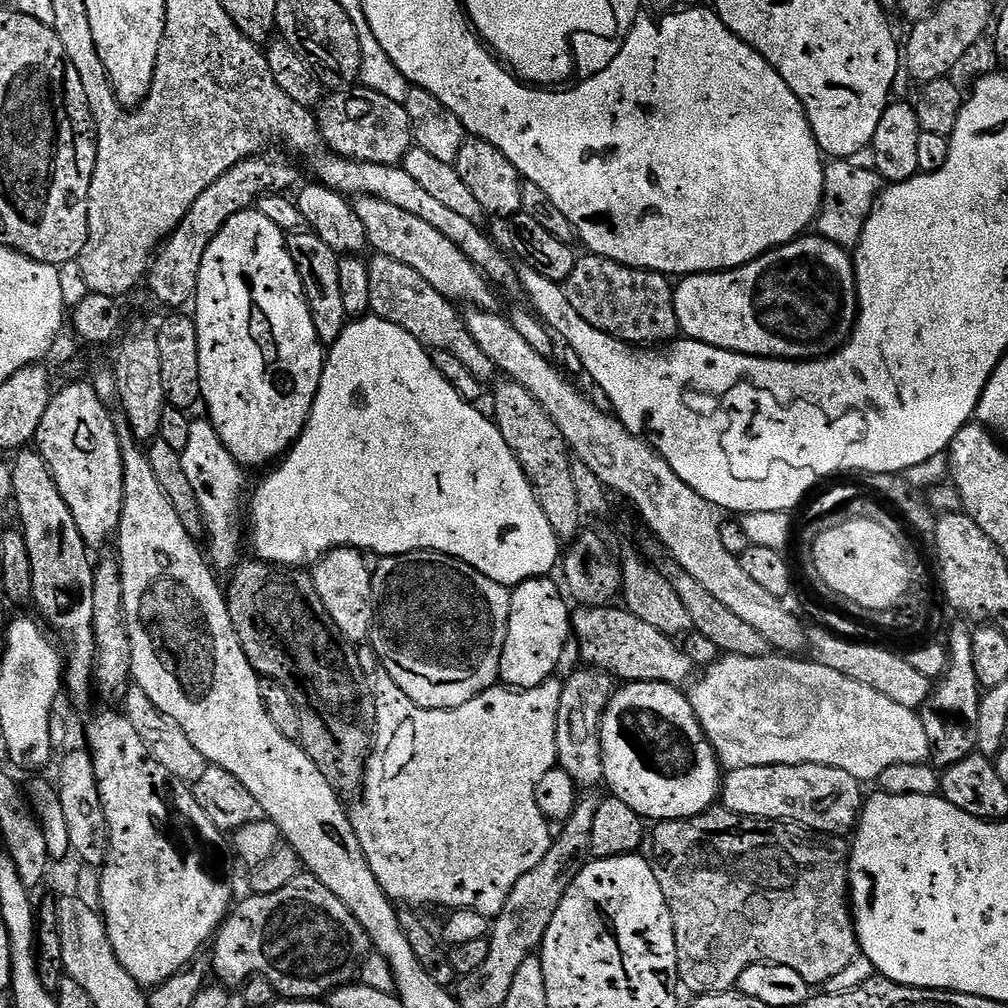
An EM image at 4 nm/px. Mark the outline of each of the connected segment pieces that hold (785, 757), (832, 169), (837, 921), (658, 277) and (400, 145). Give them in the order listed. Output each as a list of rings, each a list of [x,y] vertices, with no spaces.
[[[769,654],[758,658],[721,655],[703,669],[704,677],[691,685],[694,714],[725,769],[821,764],[846,770],[846,774],[861,782],[876,782],[890,766],[923,764],[929,759],[926,730],[922,730],[920,717],[913,709],[890,702],[886,694],[870,690],[870,686],[862,686],[862,682],[854,682],[854,678],[838,674],[838,670],[830,670],[808,658],[796,659],[800,658],[788,654]]]
[[[836,158],[825,163],[824,197],[820,203],[820,214],[814,221],[814,228],[819,235],[825,236],[840,248],[855,249],[866,218],[882,191],[879,172],[868,168],[859,168],[856,162],[848,158]]]
[[[723,806],[691,816],[685,820],[661,820],[651,829],[652,856],[650,863],[658,878],[658,886],[662,886],[662,894],[666,898],[666,906],[670,906],[670,914],[674,922],[674,942],[676,943],[676,970],[678,980],[696,996],[711,996],[714,992],[733,991],[740,983],[742,970],[752,964],[777,964],[790,966],[810,986],[822,986],[834,974],[846,970],[854,958],[861,955],[860,943],[856,940],[856,925],[852,922],[850,907],[850,889],[848,886],[848,853],[850,844],[844,836],[830,836],[827,832],[811,832],[801,824],[782,820],[755,820],[749,816],[739,816]]]
[[[584,254],[577,259],[574,270],[570,270],[570,278],[564,281],[562,287],[566,298],[570,298],[570,306],[574,306],[574,310],[578,310],[578,314],[594,326],[594,330],[602,330],[602,334],[610,334],[622,342],[637,346],[660,346],[681,335],[678,314],[674,310],[674,284],[661,272],[631,268],[610,258]]]
[[[363,86],[349,92],[336,92],[333,96],[325,95],[314,115],[328,151],[345,156],[347,160],[399,165],[414,146],[410,114],[406,114],[403,104],[390,102],[386,94],[378,94]]]

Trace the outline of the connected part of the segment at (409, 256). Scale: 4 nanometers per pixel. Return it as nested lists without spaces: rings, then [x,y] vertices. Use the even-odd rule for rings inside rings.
[[[373,196],[355,197],[354,207],[362,226],[366,228],[366,238],[373,253],[389,256],[402,266],[410,266],[410,270],[418,270],[438,294],[442,294],[450,301],[459,302],[461,305],[472,304],[476,310],[492,310],[497,307],[496,296],[492,293],[493,287],[487,277],[483,276],[473,264],[446,238],[446,234],[434,230],[422,218],[414,218],[407,210],[398,206],[390,206],[390,202],[382,202],[382,198]],[[461,300],[461,301],[460,301]]]

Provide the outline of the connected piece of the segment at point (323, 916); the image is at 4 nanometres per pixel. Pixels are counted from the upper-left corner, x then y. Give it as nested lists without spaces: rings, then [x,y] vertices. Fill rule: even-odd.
[[[298,875],[294,882],[282,886],[282,890],[274,890],[274,894],[248,894],[239,904],[240,901],[225,916],[211,945],[210,972],[219,983],[243,986],[251,976],[265,976],[274,986],[277,997],[319,1001],[335,988],[357,979],[358,966],[364,963],[370,951],[368,935],[362,930],[358,918],[354,918],[354,914],[350,914],[350,910],[346,910],[346,906],[342,906],[316,876]]]

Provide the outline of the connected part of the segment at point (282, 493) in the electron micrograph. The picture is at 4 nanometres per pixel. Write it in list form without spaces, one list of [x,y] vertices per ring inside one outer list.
[[[371,314],[345,323],[342,334],[327,349],[318,394],[302,434],[271,469],[273,472],[257,486],[256,493],[253,496],[251,493],[252,548],[256,551],[253,553],[261,560],[269,560],[271,564],[304,568],[321,560],[334,548],[359,548],[368,554],[377,552],[380,558],[401,556],[407,552],[441,552],[466,562],[478,570],[478,574],[486,574],[486,578],[505,586],[515,586],[536,577],[547,577],[552,572],[551,568],[555,564],[557,567],[561,559],[562,542],[554,530],[550,530],[550,521],[546,519],[546,514],[542,514],[542,506],[538,506],[538,498],[518,458],[514,458],[510,446],[506,446],[506,438],[502,438],[495,419],[487,415],[484,417],[478,408],[475,403],[460,396],[455,386],[435,368],[429,349],[406,334],[402,326],[394,326],[394,322]]]

